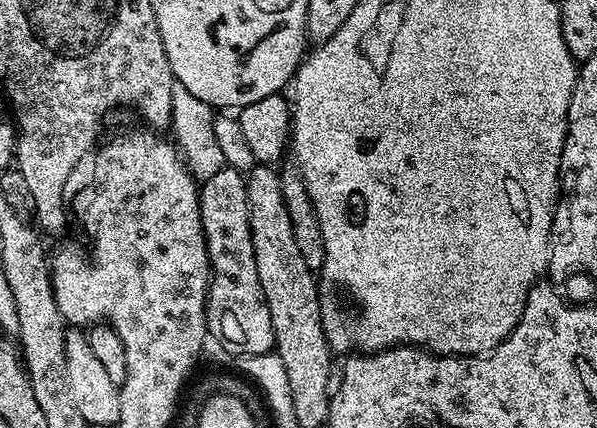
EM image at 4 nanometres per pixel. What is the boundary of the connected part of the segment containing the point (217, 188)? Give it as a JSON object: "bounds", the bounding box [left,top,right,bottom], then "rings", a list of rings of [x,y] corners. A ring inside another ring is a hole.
{"bounds":[199,166,275,355],"rings":[[[231,166],[220,167],[215,177],[200,184],[199,209],[201,224],[205,234],[205,244],[209,254],[209,295],[205,299],[205,321],[210,336],[217,338],[217,343],[233,355],[268,355],[275,347],[275,329],[271,323],[271,309],[263,297],[263,285],[259,285],[259,272],[255,269],[255,253],[251,241],[251,221],[247,205],[246,176]]]}

